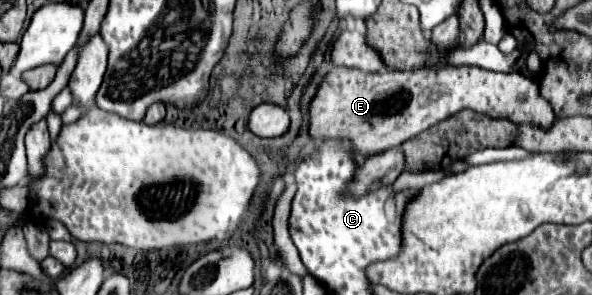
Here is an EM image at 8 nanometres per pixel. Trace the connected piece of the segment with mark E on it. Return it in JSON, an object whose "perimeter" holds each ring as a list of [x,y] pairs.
{"perimeter":[[[331,66],[309,102],[309,134],[313,140],[347,138],[351,150],[355,150],[355,154],[359,152],[359,158],[369,158],[393,146],[401,146],[405,140],[463,108],[491,118],[549,126],[555,122],[555,114],[551,104],[541,97],[537,82],[518,71],[495,73],[479,66],[445,66],[441,70],[419,68],[411,72],[391,70],[371,74],[355,68]]]}

